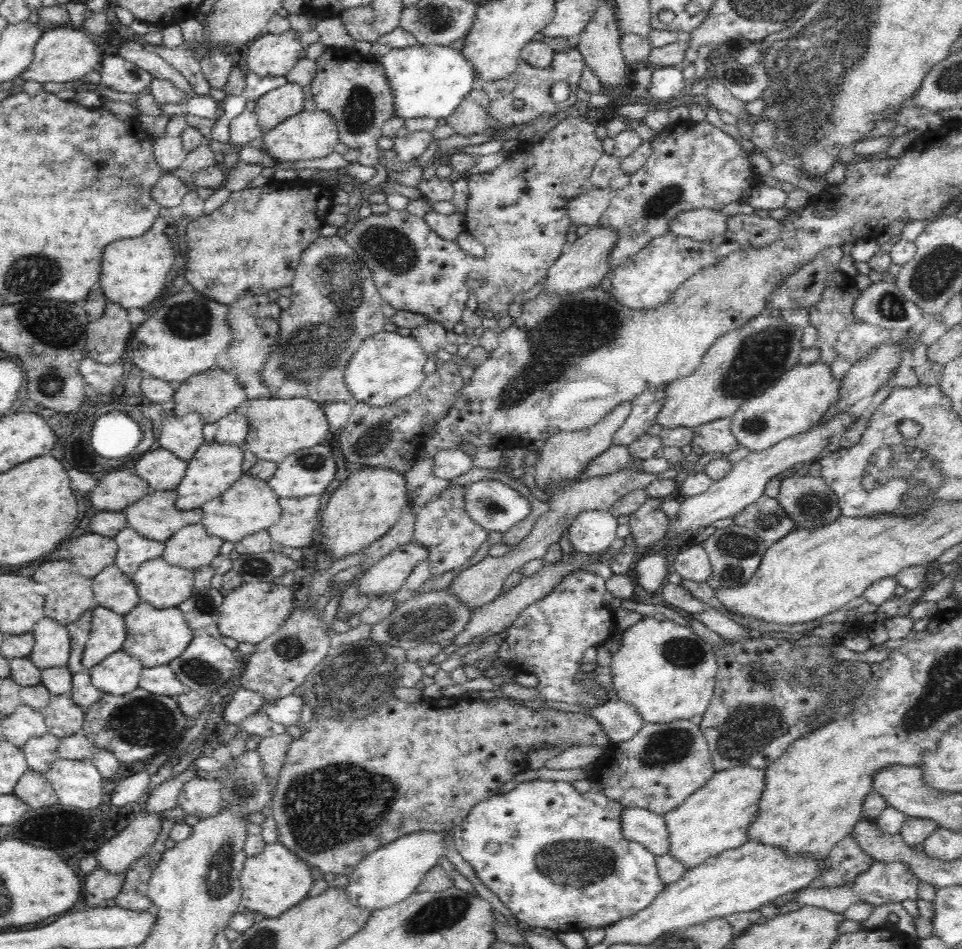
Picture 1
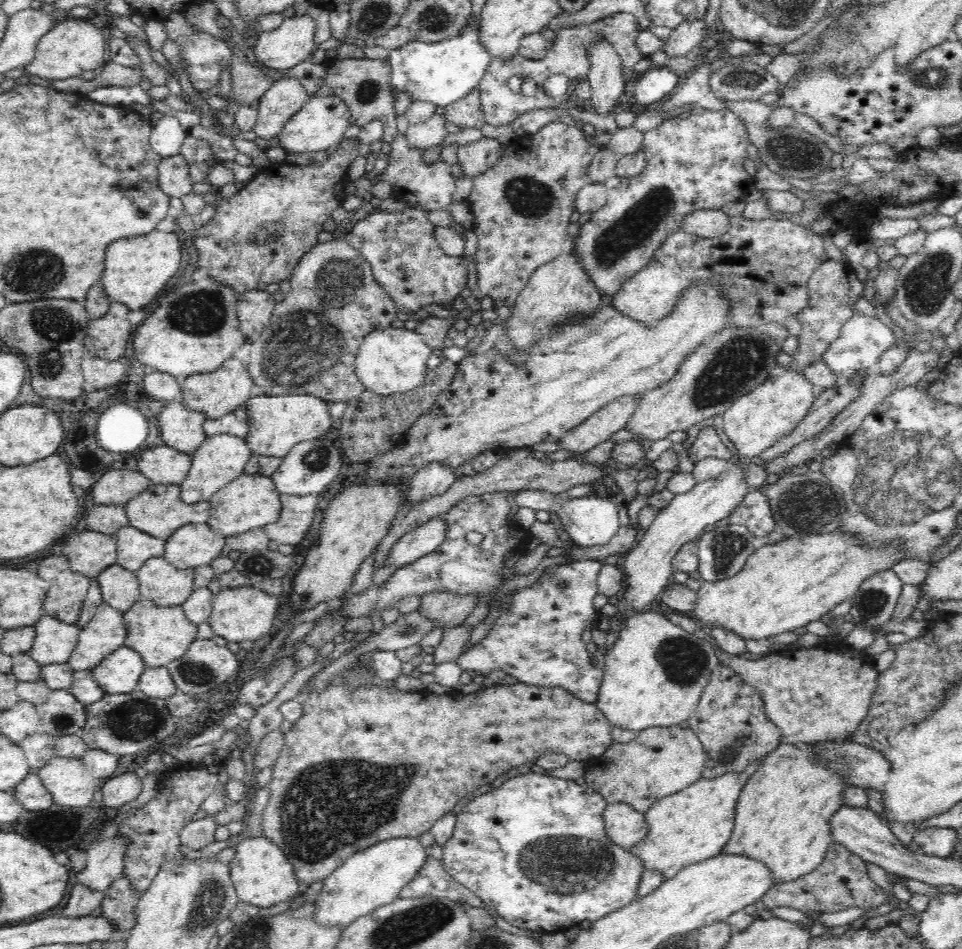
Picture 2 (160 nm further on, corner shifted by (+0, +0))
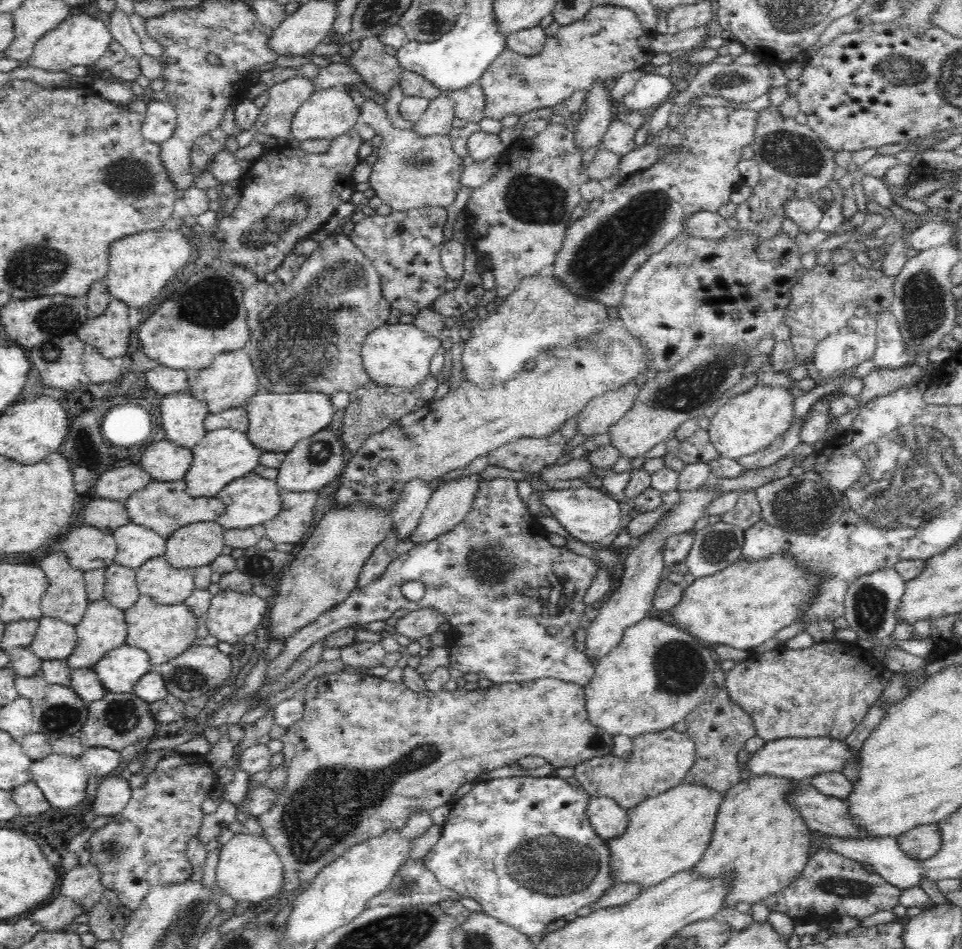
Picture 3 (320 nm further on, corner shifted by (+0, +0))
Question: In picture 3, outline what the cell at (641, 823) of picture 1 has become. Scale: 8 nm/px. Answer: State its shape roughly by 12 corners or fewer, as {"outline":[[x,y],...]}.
{"outline":[[592,797],[588,821],[598,836],[624,834],[628,812],[608,797]]}

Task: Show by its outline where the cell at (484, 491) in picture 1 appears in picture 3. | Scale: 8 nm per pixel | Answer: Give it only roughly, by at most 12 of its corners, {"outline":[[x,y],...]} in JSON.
{"outline":[[594,488],[538,492],[582,543],[620,530],[620,502]]}

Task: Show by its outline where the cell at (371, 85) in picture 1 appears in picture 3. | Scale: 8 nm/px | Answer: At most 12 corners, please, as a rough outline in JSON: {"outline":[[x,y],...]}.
{"outline":[[378,37],[361,38],[348,65],[389,96],[404,71]]}

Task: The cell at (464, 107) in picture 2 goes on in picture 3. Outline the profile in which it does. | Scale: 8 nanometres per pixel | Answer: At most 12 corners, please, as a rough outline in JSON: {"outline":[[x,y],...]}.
{"outline":[[479,82],[452,91],[456,117],[480,122],[485,96]]}

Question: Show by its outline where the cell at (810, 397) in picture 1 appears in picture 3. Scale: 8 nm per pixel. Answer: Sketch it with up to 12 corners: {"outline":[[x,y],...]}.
{"outline":[[756,384],[710,419],[722,457],[737,460],[791,427],[798,391]]}

